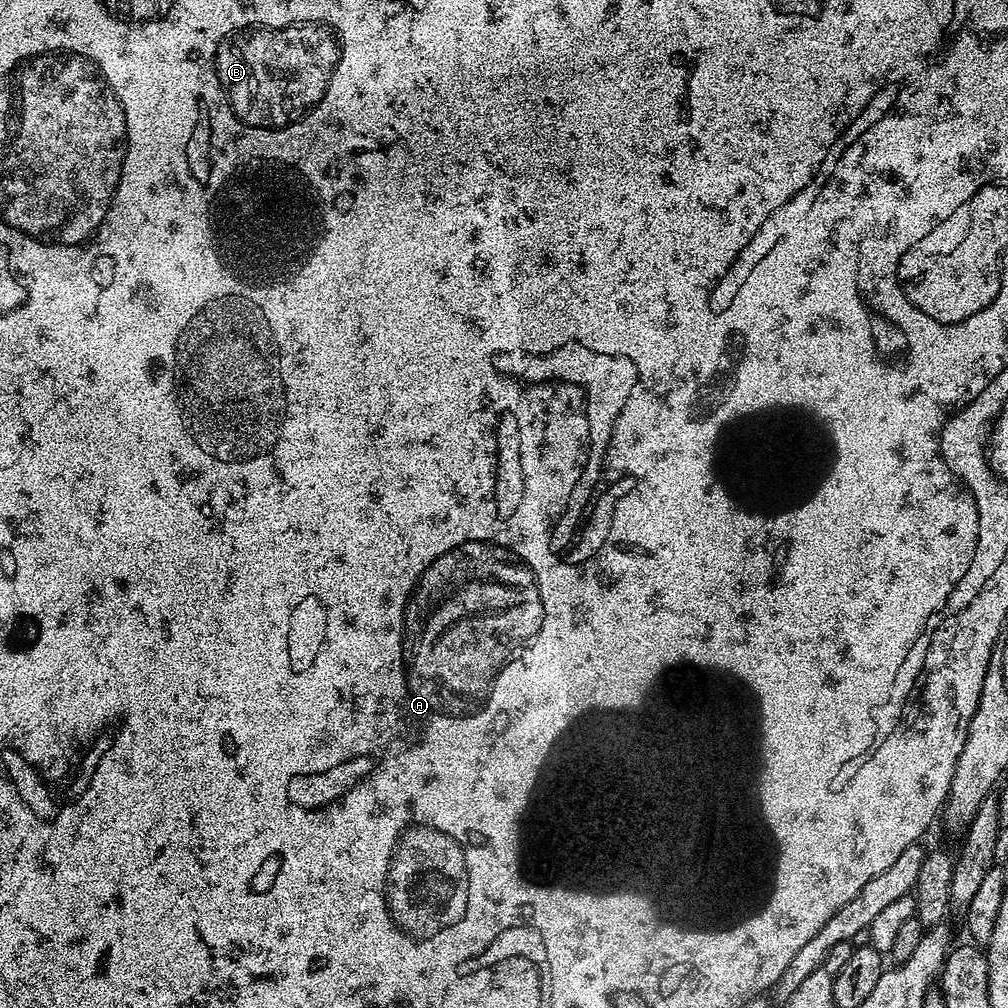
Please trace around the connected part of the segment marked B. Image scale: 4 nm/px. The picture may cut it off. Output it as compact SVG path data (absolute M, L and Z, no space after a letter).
M252 20L252 24L236 24L236 28L228 28L228 32L224 32L220 40L216 40L216 48L212 48L212 76L216 76L220 100L224 100L228 116L232 116L232 120L236 120L240 128L252 128L252 132L288 132L288 128L296 128L296 124L312 120L312 116L320 112L320 104L328 100L328 92L332 92L332 80L336 80L340 64L344 64L344 36L340 36L340 28L336 28L332 20L284 20L284 24L264 24L264 20Z

